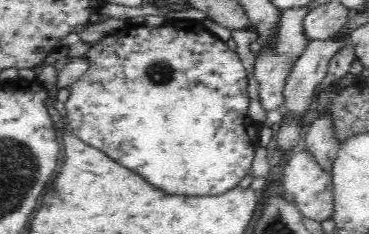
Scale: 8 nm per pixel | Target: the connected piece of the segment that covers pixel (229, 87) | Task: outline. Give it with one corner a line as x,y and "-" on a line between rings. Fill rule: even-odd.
193,19
189,20
165,20
160,26
138,24
138,26
125,26
118,30
104,35
101,39
94,41
94,44
84,52
83,60
87,67
70,87
70,96
65,102
68,111
65,117
66,126
69,132
77,136
82,142
102,150
122,166
128,166
130,170
136,170
138,174
144,174
154,182
156,186
162,186
162,190
174,190
174,194
198,194
198,196
214,196
222,194
226,190
232,190
239,185
242,178
251,172
252,162
259,138
260,127
248,115
250,97
246,91
248,72
242,64
241,58
234,50
220,38

